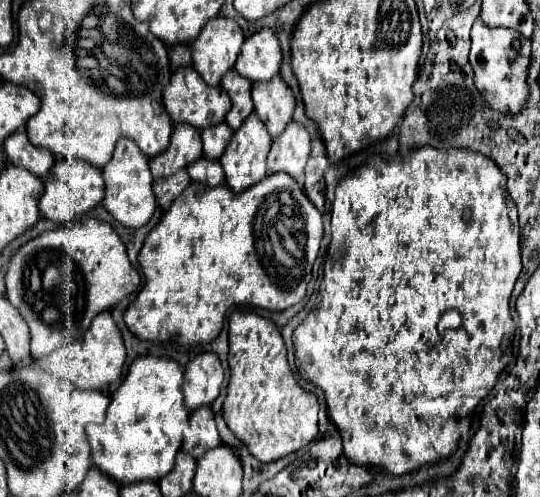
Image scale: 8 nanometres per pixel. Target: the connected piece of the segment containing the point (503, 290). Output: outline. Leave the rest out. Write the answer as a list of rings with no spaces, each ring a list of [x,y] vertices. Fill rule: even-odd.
[[[429,146],[407,152],[405,156],[373,156],[367,164],[357,168],[351,176],[343,178],[335,190],[335,202],[331,212],[331,240],[325,258],[325,274],[317,294],[317,302],[303,320],[303,324],[293,334],[295,346],[295,366],[303,380],[321,388],[327,402],[327,412],[331,422],[337,426],[343,450],[349,462],[357,466],[381,466],[393,476],[403,476],[419,470],[425,464],[435,464],[449,458],[459,444],[465,430],[471,428],[471,418],[481,400],[489,396],[497,378],[509,364],[509,352],[513,356],[513,338],[517,330],[517,320],[511,314],[509,298],[513,286],[521,274],[521,232],[517,220],[517,206],[509,198],[507,178],[491,158],[473,150],[433,150]],[[465,210],[471,210],[471,220],[463,218]],[[455,308],[463,314],[463,326],[451,334],[441,336],[437,332],[437,322],[441,314]]]

